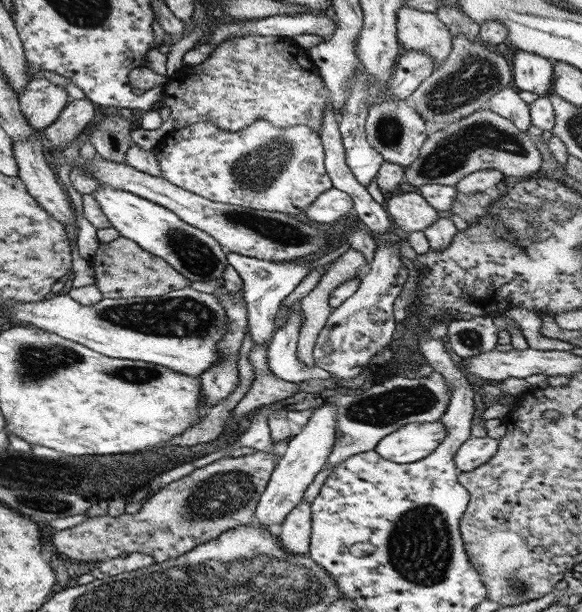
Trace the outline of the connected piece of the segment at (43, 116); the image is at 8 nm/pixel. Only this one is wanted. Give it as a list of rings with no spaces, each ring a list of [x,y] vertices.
[[[44,77],[30,80],[18,98],[23,116],[38,130],[51,126],[68,103],[64,88]]]

